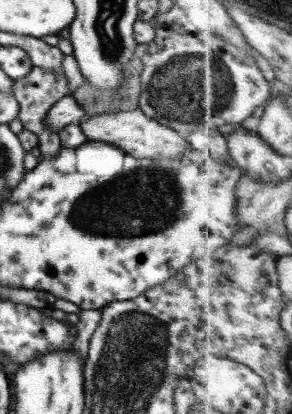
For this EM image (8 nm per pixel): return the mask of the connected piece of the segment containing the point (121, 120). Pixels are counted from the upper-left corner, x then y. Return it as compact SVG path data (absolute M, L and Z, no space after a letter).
M139 108L116 113L97 114L88 120L78 123L83 133L90 141L105 142L118 147L123 154L134 158L180 158L191 151L189 142L178 131L160 124L153 118L148 118Z

